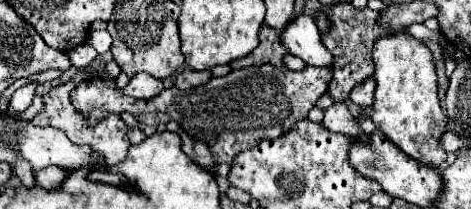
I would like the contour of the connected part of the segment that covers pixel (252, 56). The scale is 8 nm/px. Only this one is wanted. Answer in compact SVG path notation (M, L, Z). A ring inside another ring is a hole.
M263 25L259 29L259 39L261 39L259 47L253 53L249 53L247 57L237 59L237 63L231 63L231 67L241 69L241 67L265 65L265 63L271 63L275 67L283 67L283 57L287 55L287 49L281 43L281 33L283 33L283 29L279 31L279 29Z

